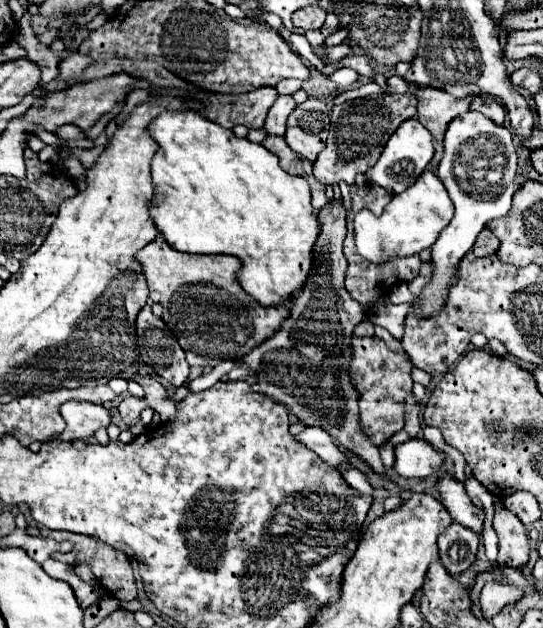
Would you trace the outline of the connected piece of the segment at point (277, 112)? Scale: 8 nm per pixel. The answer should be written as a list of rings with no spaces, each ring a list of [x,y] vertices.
[[[285,95],[285,97],[279,97],[271,109],[269,109],[269,115],[267,115],[267,121],[265,121],[265,131],[267,133],[273,133],[273,135],[283,135],[285,133],[285,123],[287,123],[287,117],[289,113],[295,109],[295,101],[291,95]]]

